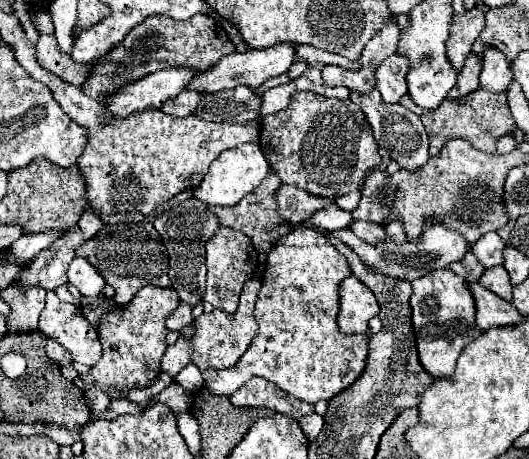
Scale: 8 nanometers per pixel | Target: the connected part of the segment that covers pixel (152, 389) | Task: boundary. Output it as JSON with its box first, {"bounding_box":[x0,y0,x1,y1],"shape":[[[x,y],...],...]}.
{"bounding_box":[125,374,173,410],"shape":[[[159,374],[149,386],[143,386],[143,388],[131,388],[131,390],[125,394],[125,400],[133,402],[133,404],[137,404],[139,408],[145,410],[147,406],[151,406],[153,398],[155,398],[165,386],[169,386],[171,382],[173,382],[171,376],[167,376],[167,374]]]}

